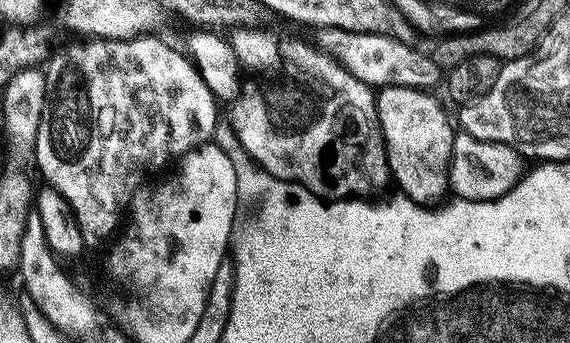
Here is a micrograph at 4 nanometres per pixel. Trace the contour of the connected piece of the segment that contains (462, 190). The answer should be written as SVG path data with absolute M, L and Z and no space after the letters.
M456 132L447 183L450 192L458 200L492 201L504 197L524 172L525 158L516 146L506 145L500 141L482 141L468 133Z

